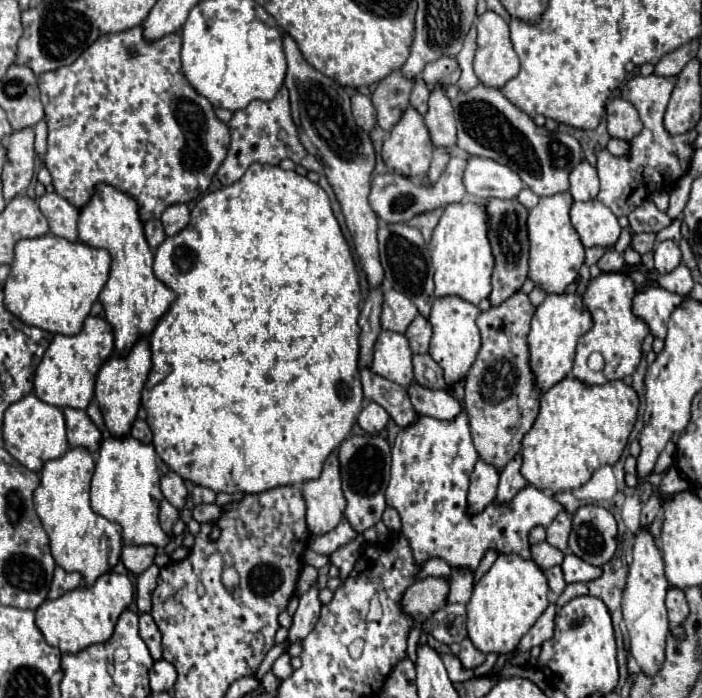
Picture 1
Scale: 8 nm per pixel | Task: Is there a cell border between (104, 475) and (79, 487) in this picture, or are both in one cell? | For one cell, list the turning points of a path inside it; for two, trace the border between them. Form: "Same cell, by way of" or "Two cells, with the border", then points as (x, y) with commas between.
Two cells, with the border (95, 453), (96, 465), (90, 484), (90, 504), (95, 513), (121, 526), (124, 545)

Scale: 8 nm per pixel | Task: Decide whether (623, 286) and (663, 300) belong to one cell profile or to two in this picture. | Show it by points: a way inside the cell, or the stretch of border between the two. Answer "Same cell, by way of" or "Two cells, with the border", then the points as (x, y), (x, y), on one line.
Two cells, with the border (628, 271), (629, 277), (640, 287), (640, 291), (634, 298), (633, 311), (637, 317), (640, 317), (647, 323), (650, 334)

